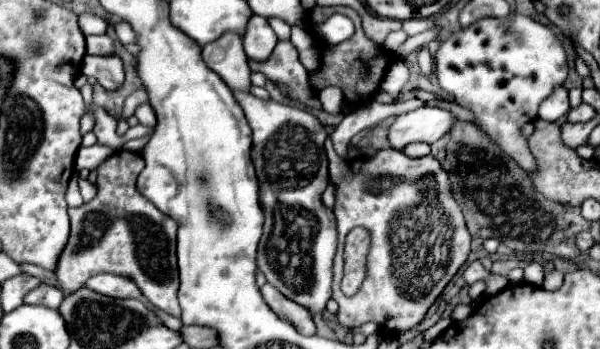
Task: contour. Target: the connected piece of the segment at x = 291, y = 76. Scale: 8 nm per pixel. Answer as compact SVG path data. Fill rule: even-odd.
M277 42L267 62L249 62L253 72L263 72L271 82L283 86L291 100L305 104L307 108L321 108L319 98L309 86L309 74L299 62L297 50L291 42Z

